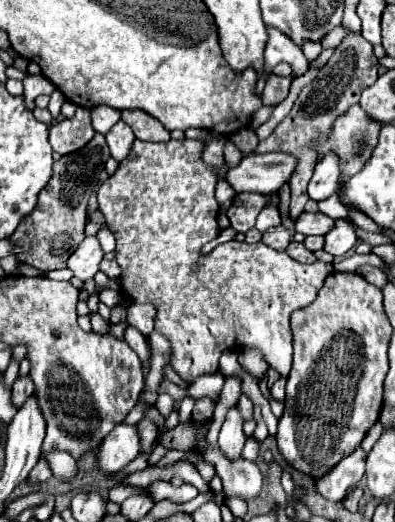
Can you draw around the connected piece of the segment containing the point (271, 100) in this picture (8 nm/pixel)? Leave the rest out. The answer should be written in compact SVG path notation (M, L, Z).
M272 73L272 75L268 77L268 81L266 81L264 91L262 91L264 105L278 105L280 101L286 99L288 89L290 89L290 79Z

